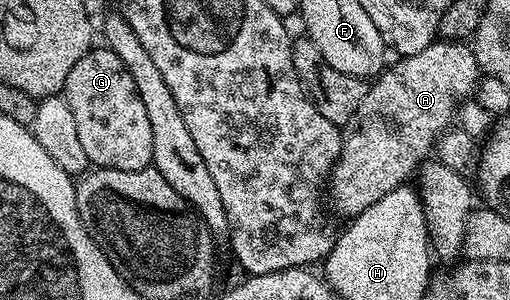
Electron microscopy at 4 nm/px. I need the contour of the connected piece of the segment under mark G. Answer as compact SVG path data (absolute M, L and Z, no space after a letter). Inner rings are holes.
M104 46L91 48L67 74L62 95L74 115L75 130L90 165L128 172L152 165L151 122L135 90L134 79L117 54Z

